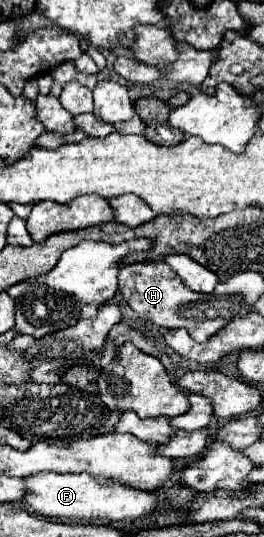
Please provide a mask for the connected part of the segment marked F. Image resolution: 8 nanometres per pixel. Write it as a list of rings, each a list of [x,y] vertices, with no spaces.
[[[39,473],[27,477],[27,495],[25,501],[29,507],[39,515],[49,517],[67,517],[67,519],[109,519],[109,521],[123,521],[123,519],[137,519],[155,511],[159,499],[151,491],[133,489],[129,485],[121,485],[117,481],[99,483],[97,477],[91,473]]]

